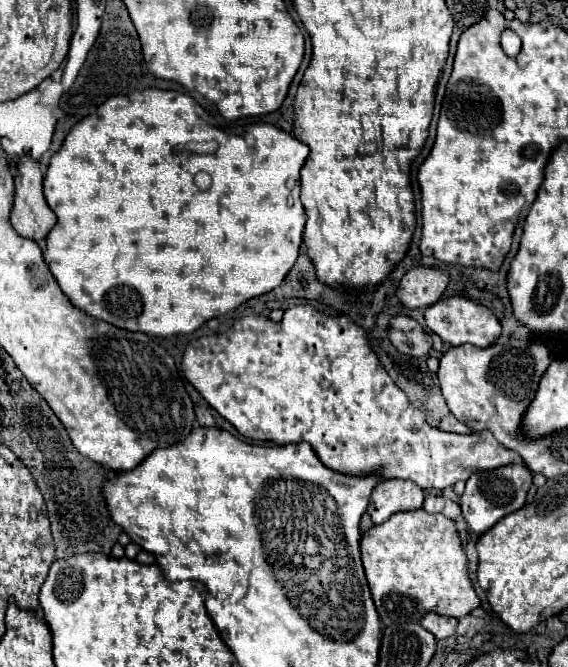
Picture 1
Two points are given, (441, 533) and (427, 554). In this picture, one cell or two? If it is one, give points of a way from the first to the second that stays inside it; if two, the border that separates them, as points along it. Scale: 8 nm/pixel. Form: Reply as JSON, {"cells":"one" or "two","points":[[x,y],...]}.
{"cells":"one","points":[[430,542]]}

